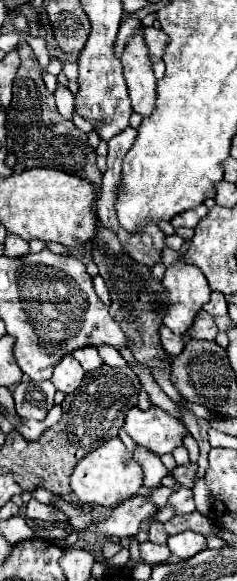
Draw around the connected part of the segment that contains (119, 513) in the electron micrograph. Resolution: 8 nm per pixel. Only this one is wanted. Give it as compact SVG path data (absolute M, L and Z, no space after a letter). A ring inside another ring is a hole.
M133 495L131 499L123 501L119 507L115 507L107 519L103 519L101 523L95 525L95 535L99 539L109 539L109 537L121 539L121 537L137 535L139 523L155 513L157 513L157 509L149 497Z

